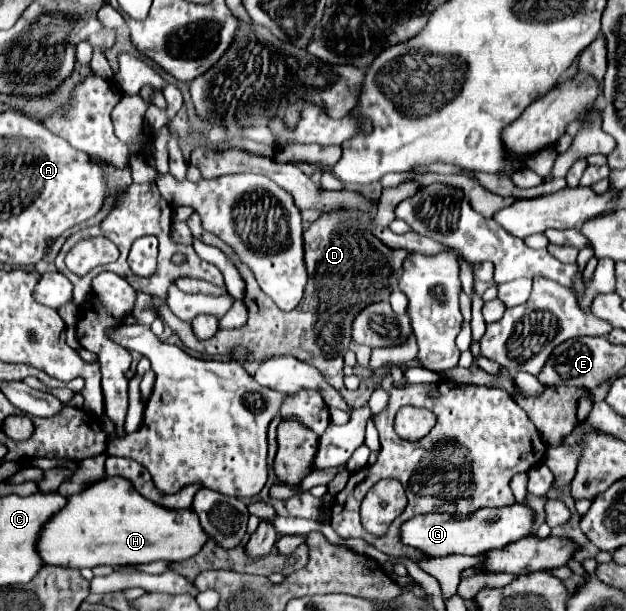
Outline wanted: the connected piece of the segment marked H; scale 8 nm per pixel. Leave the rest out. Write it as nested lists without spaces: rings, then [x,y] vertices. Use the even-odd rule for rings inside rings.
[[[106,478],[68,496],[66,506],[42,526],[36,548],[48,566],[94,568],[108,564],[114,568],[154,560],[180,562],[194,556],[204,542],[206,534],[190,508],[162,508],[140,496],[126,478]]]

